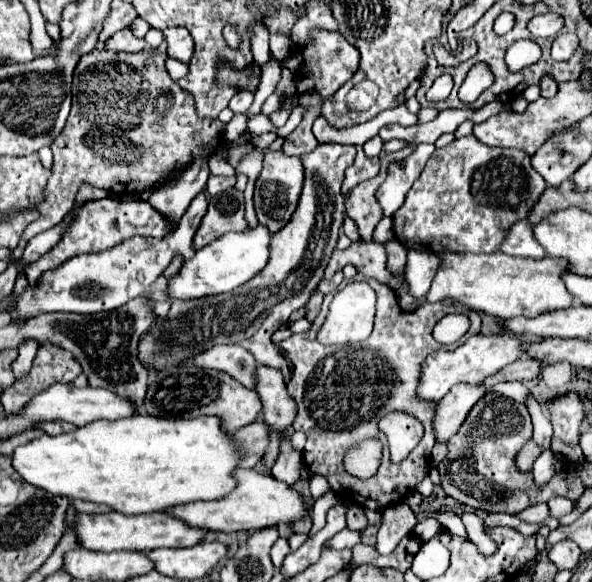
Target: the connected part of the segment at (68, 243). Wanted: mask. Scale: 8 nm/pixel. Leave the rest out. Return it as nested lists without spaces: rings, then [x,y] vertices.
[[[109,196],[109,198],[103,198],[103,200],[95,200],[95,202],[87,202],[85,206],[79,208],[77,220],[71,224],[71,228],[61,238],[57,248],[53,248],[45,256],[41,256],[37,262],[27,266],[27,280],[31,284],[35,284],[37,278],[41,276],[41,272],[57,268],[61,262],[65,262],[71,256],[89,254],[89,252],[105,252],[107,248],[115,248],[115,244],[121,244],[123,240],[127,240],[131,236],[163,238],[165,234],[167,234],[165,218],[159,212],[155,212],[151,208],[151,204],[147,204],[147,202],[141,202],[141,200],[123,202],[123,200],[115,198],[115,196]]]

